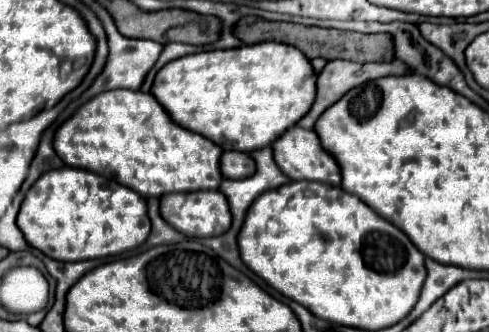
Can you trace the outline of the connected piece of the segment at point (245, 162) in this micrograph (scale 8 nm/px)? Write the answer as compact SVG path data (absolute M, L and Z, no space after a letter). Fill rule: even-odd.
M225 151L221 155L221 173L227 179L245 179L255 173L255 161L249 153L241 151Z

